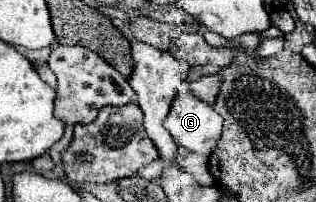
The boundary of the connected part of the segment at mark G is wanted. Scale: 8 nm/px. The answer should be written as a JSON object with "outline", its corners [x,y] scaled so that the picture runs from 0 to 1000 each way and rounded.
{"outline":[[[598,450],[560,460],[516,629],[541,658],[560,718],[604,757],[668,767],[699,678],[706,589],[668,520],[617,490]]]}

